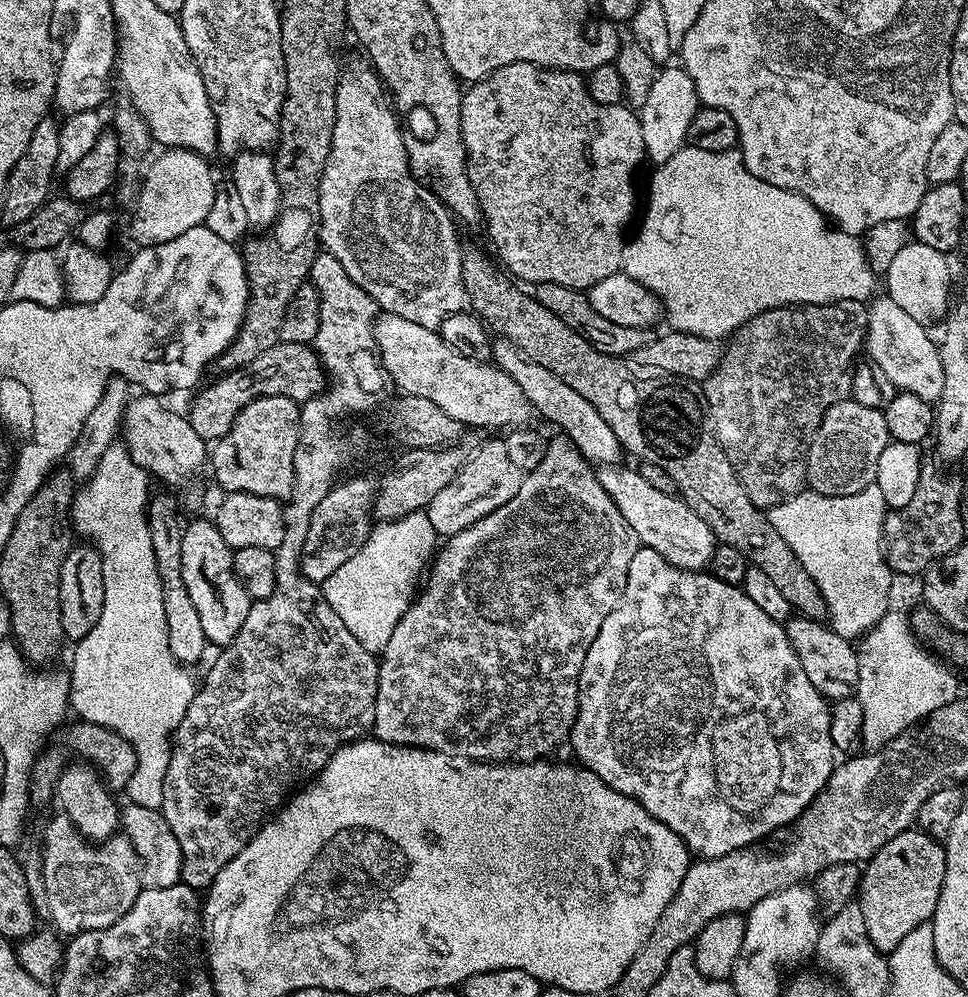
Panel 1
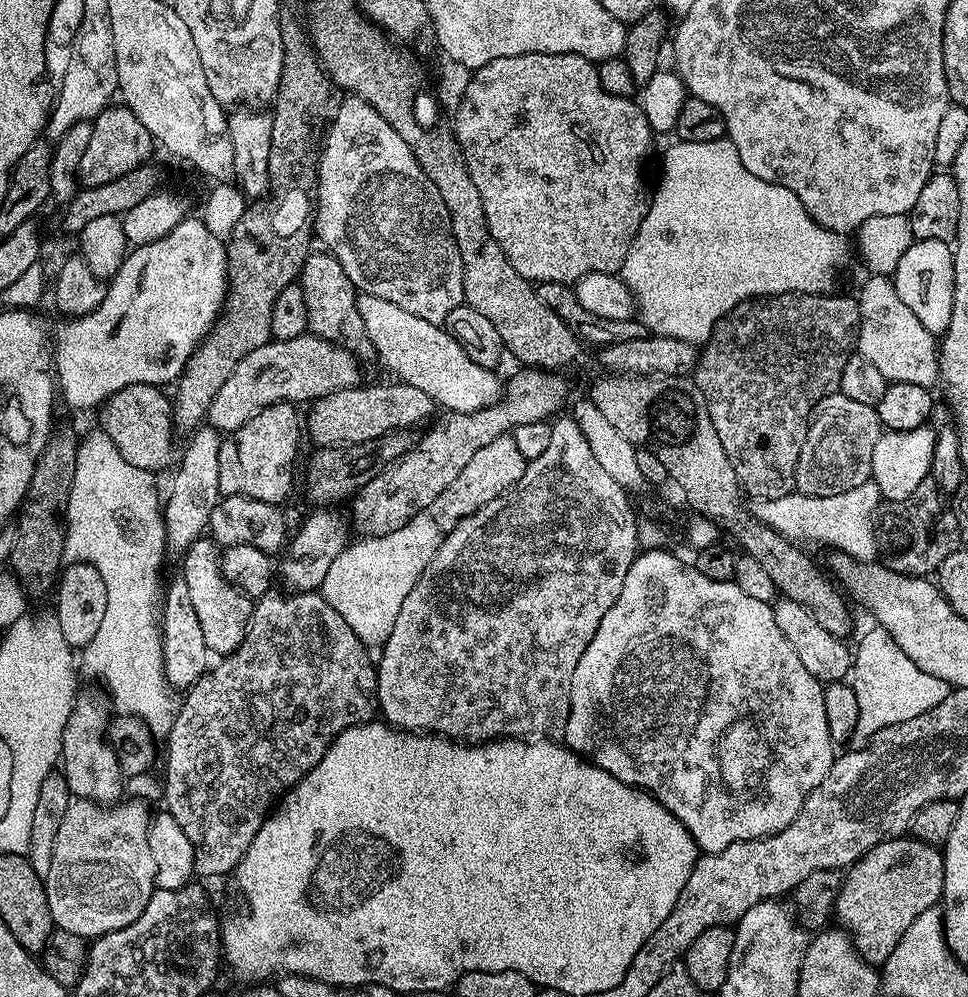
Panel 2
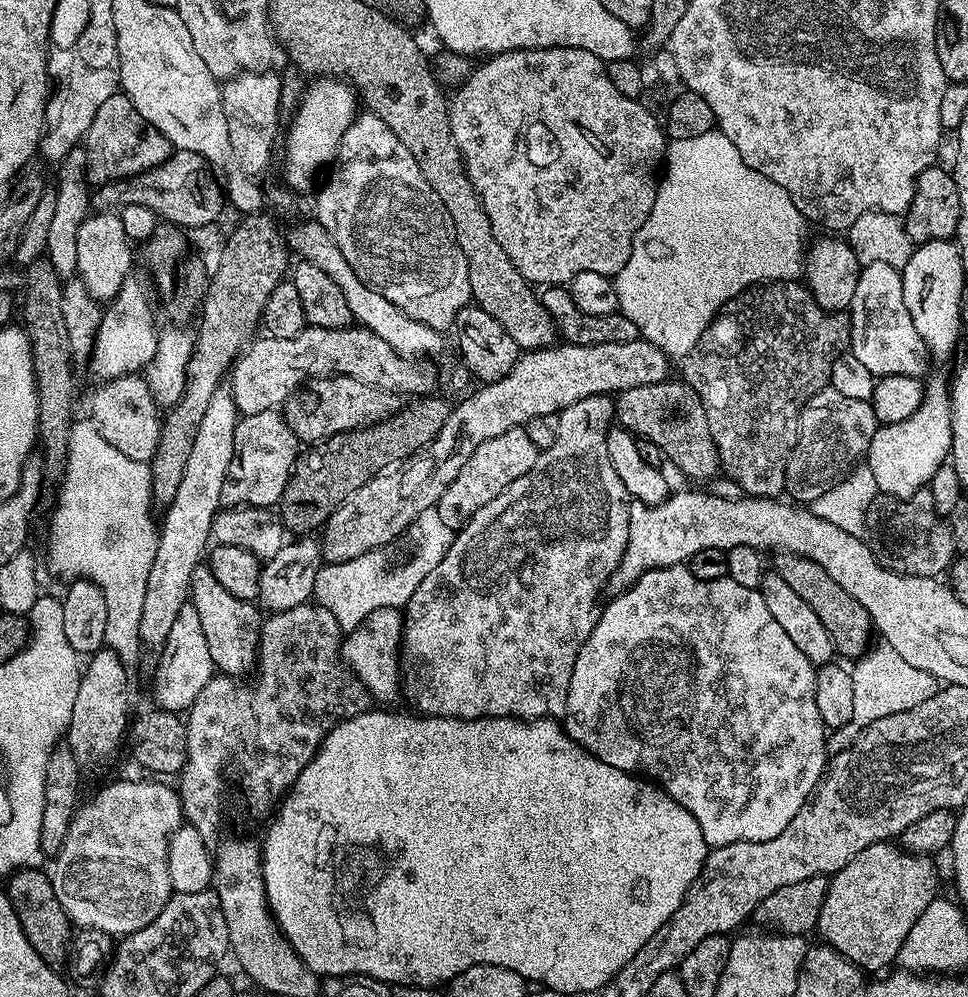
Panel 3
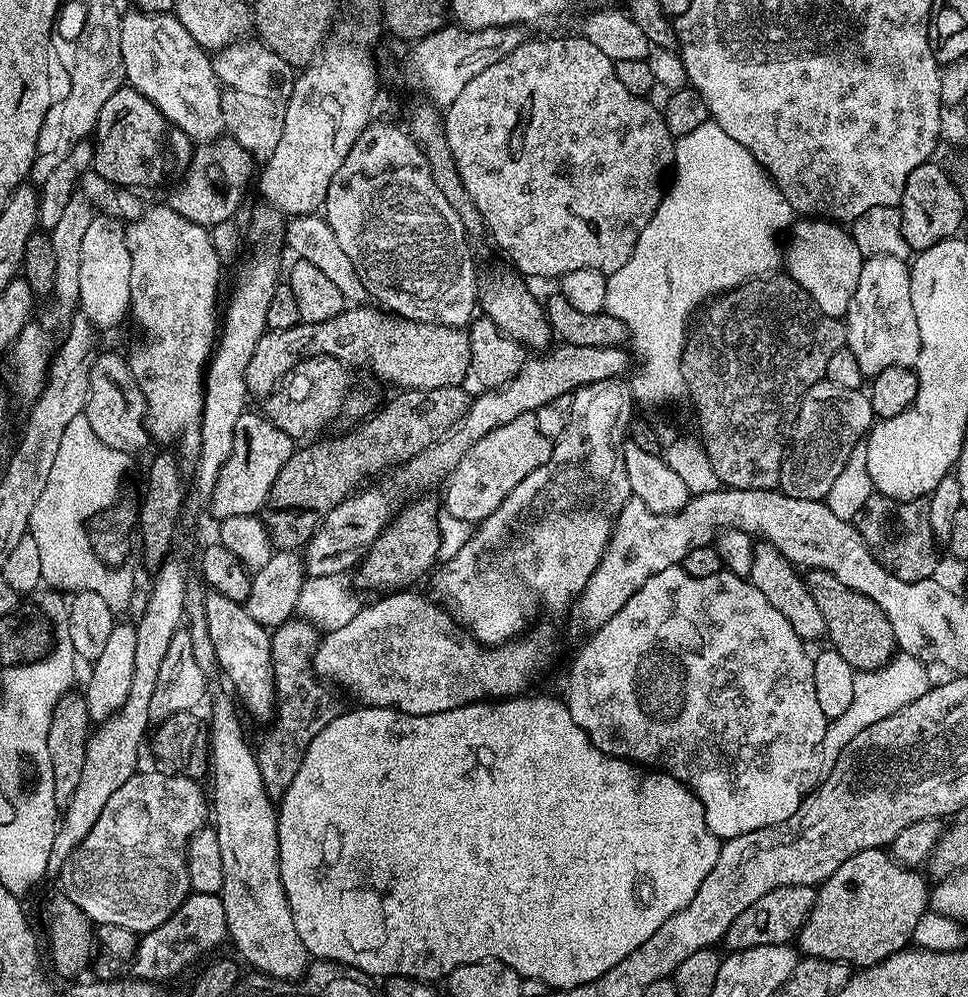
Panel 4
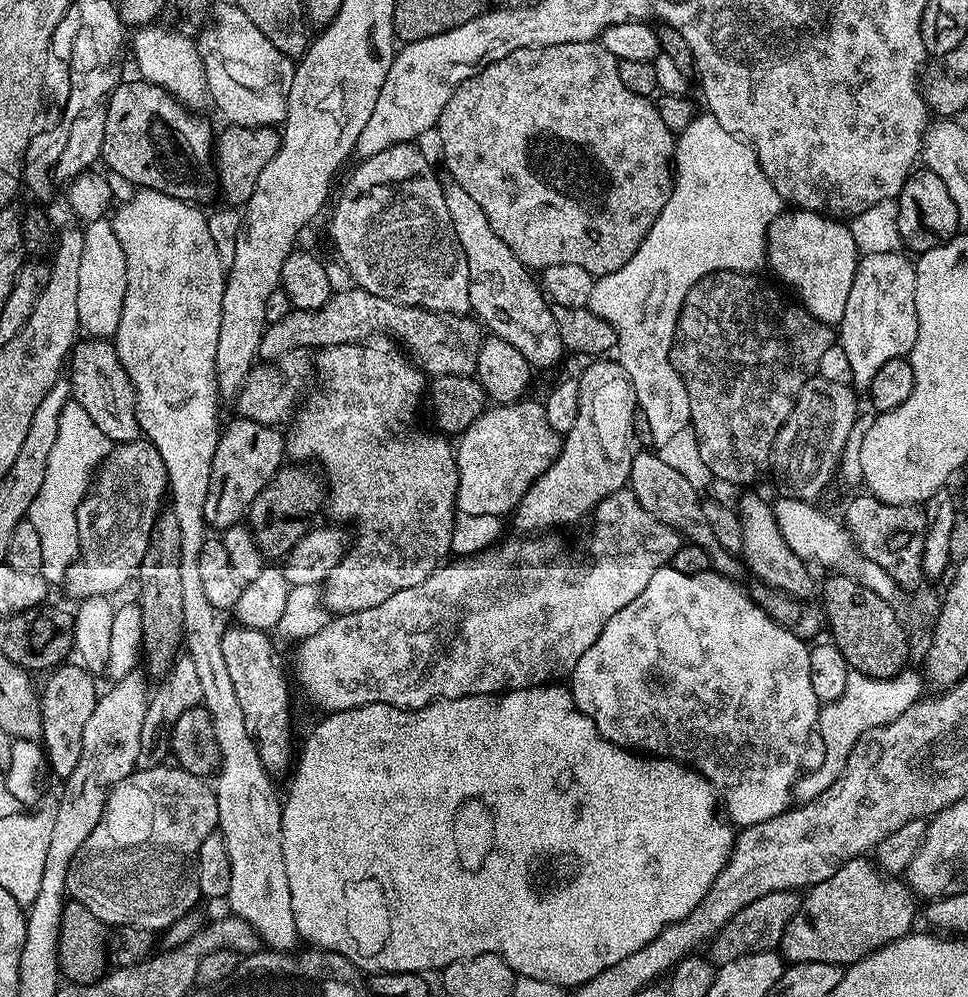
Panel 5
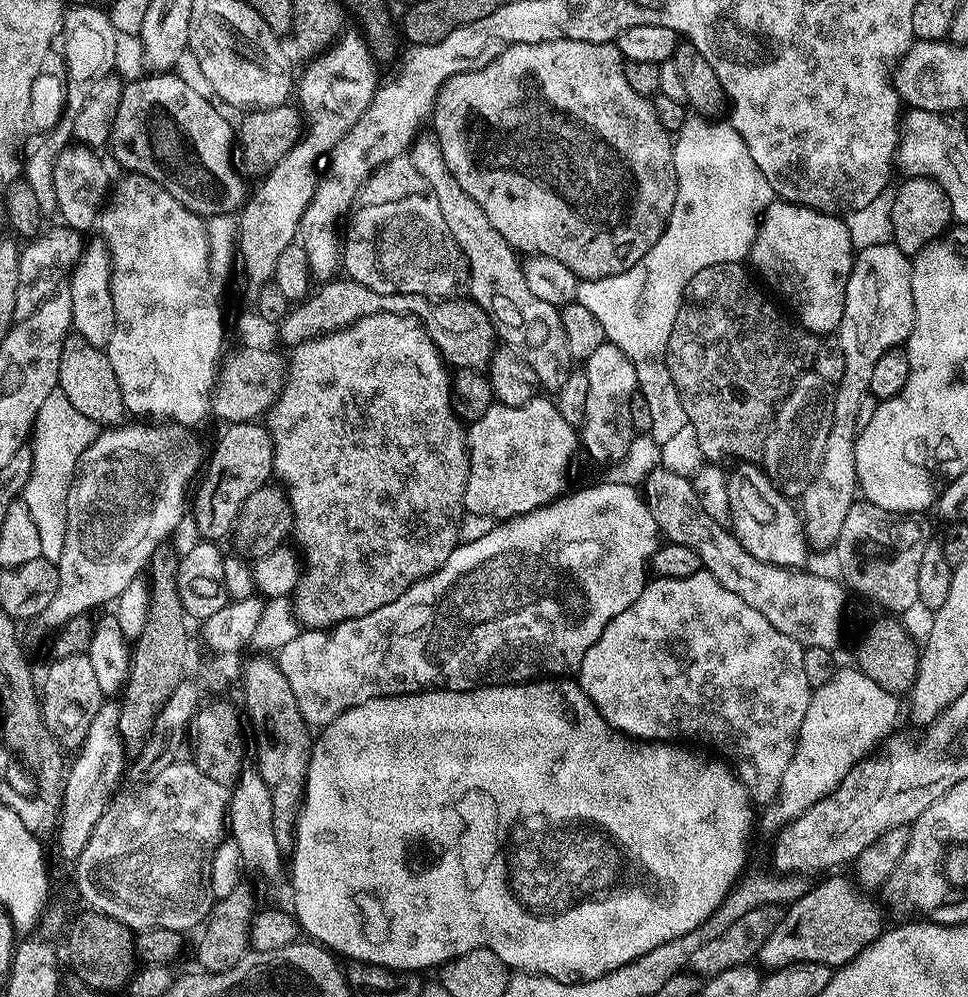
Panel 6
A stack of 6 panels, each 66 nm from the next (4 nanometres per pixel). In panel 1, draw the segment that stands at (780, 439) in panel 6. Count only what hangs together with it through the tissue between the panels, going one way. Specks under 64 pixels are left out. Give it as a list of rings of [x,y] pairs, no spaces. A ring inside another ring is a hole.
[[[851,398],[839,400],[826,410],[807,450],[805,483],[809,491],[827,497],[858,494],[866,486],[875,483],[879,455],[891,440],[881,409],[863,406]]]

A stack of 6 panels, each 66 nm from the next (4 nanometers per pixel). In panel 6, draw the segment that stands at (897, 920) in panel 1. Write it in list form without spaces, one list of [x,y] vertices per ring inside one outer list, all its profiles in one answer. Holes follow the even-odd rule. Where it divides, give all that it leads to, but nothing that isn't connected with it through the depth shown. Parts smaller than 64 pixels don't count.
[[[832,874],[821,879],[824,880],[821,884],[816,884],[813,888],[811,885],[804,895],[787,905],[778,926],[774,926],[774,934],[770,934],[766,946],[762,946],[760,951],[758,960],[765,969],[788,968],[792,964],[826,964],[835,970],[842,964],[850,963],[858,953],[866,950],[880,937],[882,925],[879,906],[868,897],[871,895],[855,879],[847,880],[840,875],[844,874]]]

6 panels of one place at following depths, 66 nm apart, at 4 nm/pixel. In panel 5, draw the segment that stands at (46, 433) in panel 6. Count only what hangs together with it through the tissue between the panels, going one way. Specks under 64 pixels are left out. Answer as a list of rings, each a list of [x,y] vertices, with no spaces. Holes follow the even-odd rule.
[[[69,402],[58,418],[58,436],[54,446],[50,446],[50,456],[46,462],[46,476],[42,478],[42,488],[28,508],[27,520],[38,530],[42,542],[42,558],[38,571],[49,585],[67,577],[69,568],[76,563],[80,554],[76,534],[76,507],[90,491],[94,473],[103,464],[110,451],[110,441],[90,419],[90,414],[82,406]]]

